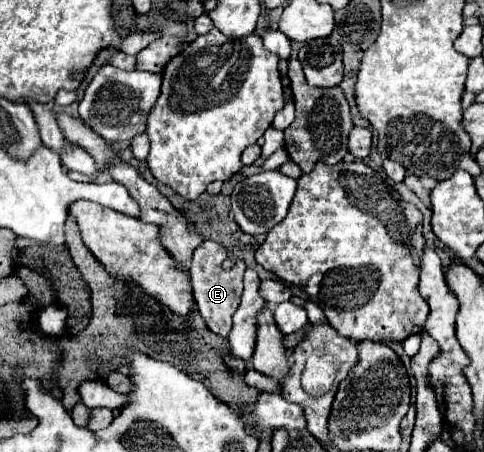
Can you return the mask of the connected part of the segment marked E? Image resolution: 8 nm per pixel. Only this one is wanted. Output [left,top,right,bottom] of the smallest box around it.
[189,239,245,337]

